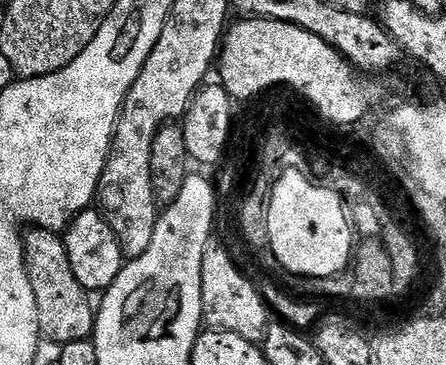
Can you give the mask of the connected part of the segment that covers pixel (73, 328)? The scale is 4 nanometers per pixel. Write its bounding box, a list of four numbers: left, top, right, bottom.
[23,227,96,347]

